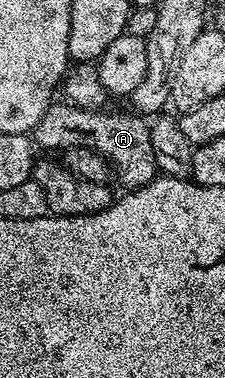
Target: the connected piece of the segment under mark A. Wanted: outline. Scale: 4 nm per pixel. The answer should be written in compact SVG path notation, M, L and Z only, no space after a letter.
M68 101L50 103L47 113L35 125L31 138L42 152L64 152L70 147L86 147L98 151L110 165L115 179L122 183L122 188L132 189L147 185L158 178L156 151L152 148L150 124L142 116L125 111L109 111L92 107L76 107Z

